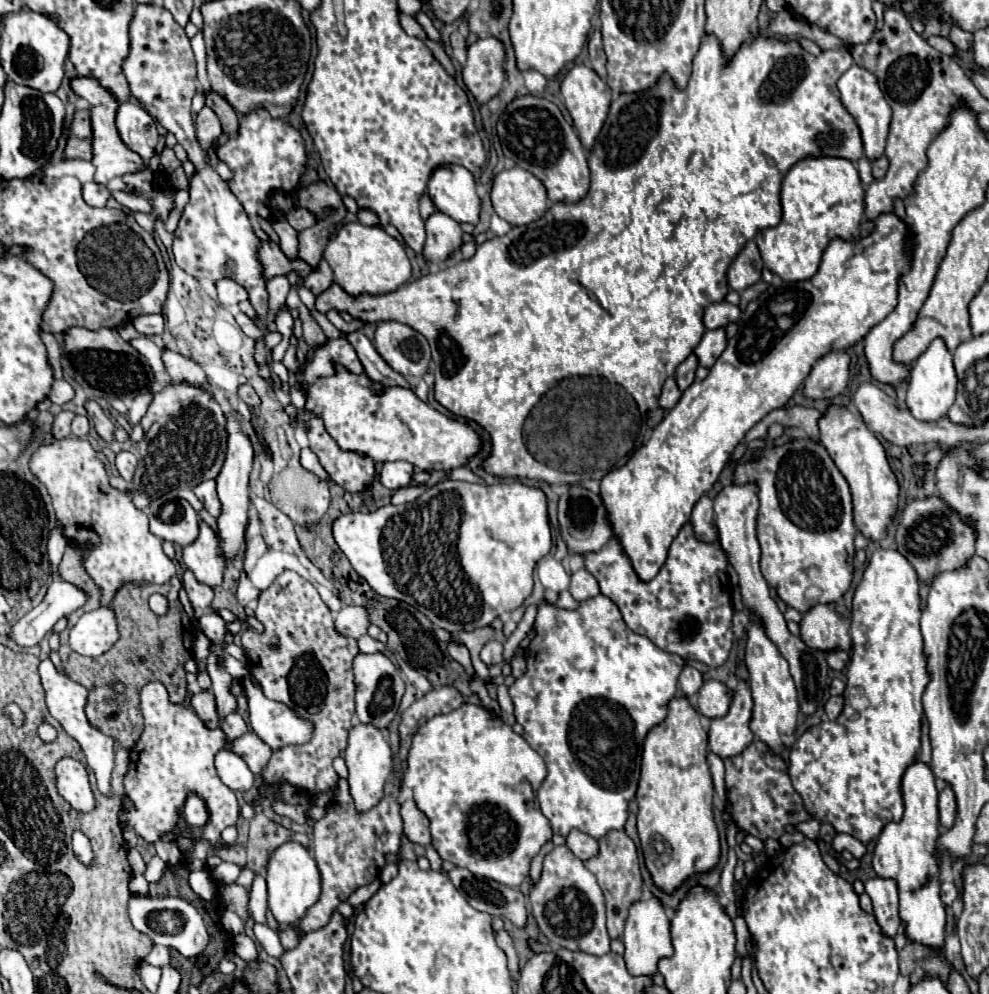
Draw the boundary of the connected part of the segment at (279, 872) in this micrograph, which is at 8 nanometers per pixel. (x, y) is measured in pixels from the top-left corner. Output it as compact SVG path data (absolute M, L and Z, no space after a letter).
M285 842L271 854L267 862L265 880L267 880L267 892L269 892L269 908L275 920L279 922L279 926L301 920L303 914L319 900L321 874L319 874L317 862L309 854L309 850L299 842Z

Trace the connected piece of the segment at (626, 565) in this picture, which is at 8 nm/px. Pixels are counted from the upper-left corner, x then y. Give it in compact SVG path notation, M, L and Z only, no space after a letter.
M685 524L669 548L665 566L651 582L641 582L631 568L631 562L611 538L601 550L587 552L585 568L599 582L601 594L615 600L625 614L627 626L641 636L647 636L657 648L699 660L707 666L721 666L733 644L731 630L731 582L727 576L727 558L721 546L699 542L693 538L691 524Z

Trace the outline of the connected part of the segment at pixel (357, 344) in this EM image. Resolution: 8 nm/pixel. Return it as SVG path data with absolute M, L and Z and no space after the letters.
M347 332L347 334L345 334L345 340L355 348L355 352L357 352L357 356L359 356L365 372L367 372L373 380L383 382L383 384L387 384L387 386L409 386L409 382L407 382L403 376L399 376L399 372L395 372L395 370L375 352L371 340L369 340L365 334L361 334L361 332Z

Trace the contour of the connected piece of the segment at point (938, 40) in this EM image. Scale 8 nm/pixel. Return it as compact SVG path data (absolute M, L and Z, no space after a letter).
M933 36L933 38L929 38L929 44L931 44L935 50L943 52L943 54L949 54L949 56L953 56L953 54L955 54L955 46L953 46L953 44L951 44L947 38Z

